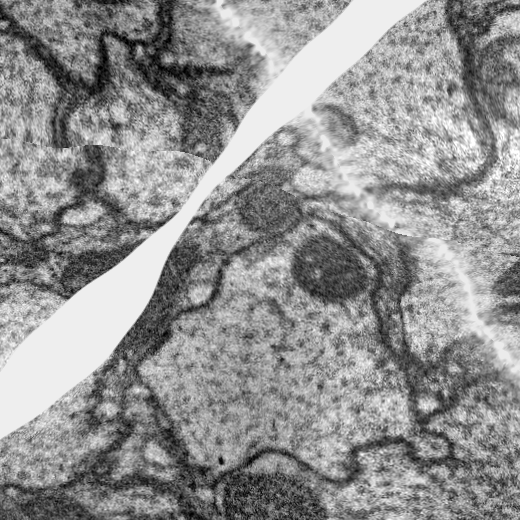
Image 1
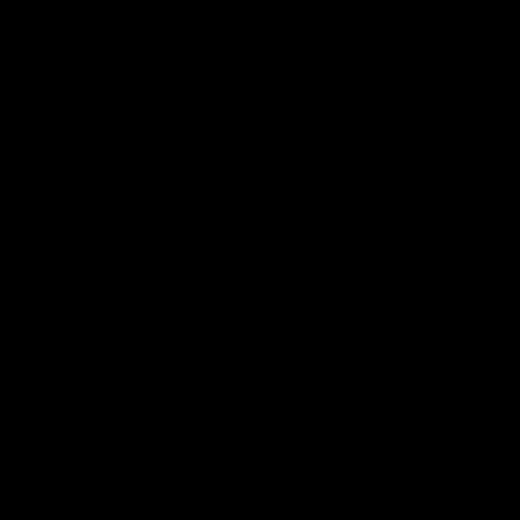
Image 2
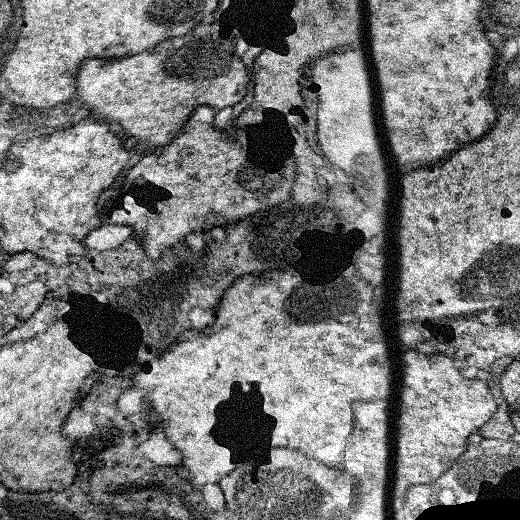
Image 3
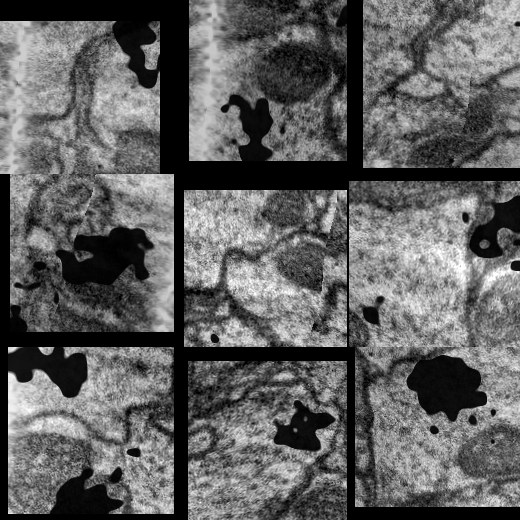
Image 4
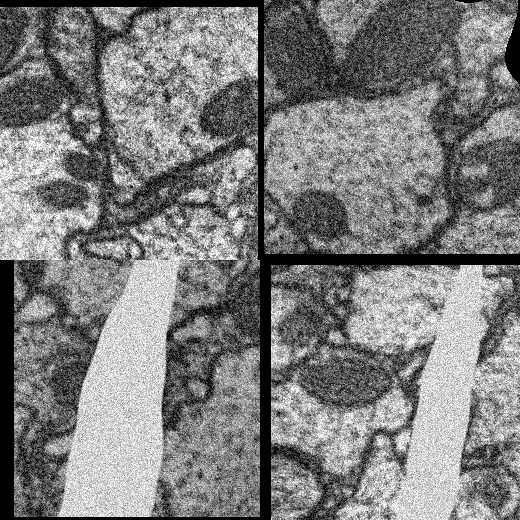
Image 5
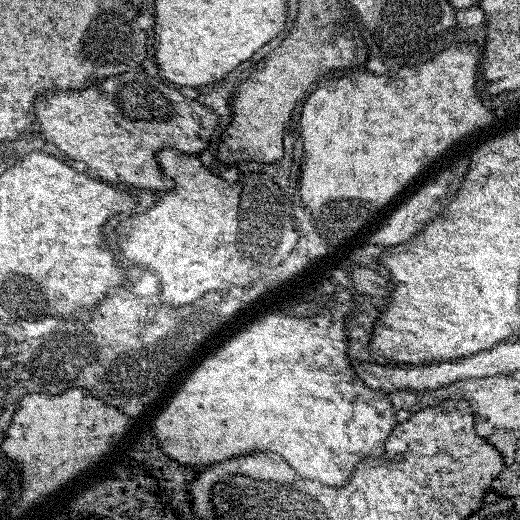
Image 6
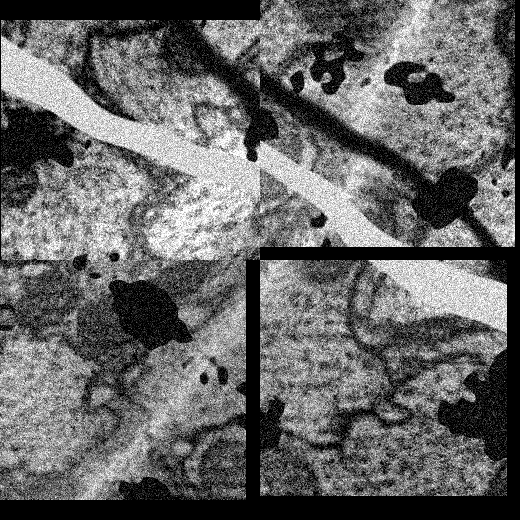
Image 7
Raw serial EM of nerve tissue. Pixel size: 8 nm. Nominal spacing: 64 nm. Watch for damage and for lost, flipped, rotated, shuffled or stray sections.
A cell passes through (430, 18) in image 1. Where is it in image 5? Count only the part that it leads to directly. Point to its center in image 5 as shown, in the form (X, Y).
(360, 173)

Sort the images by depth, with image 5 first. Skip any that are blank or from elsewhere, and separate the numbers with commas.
5, 4, 3, 1, 7, 6

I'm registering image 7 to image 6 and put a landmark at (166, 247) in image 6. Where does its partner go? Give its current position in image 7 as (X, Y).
(184, 231)

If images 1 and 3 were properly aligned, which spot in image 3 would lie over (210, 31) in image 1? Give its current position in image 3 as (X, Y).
(283, 86)

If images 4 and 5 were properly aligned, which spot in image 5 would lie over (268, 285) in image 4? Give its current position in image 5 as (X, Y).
(302, 409)

